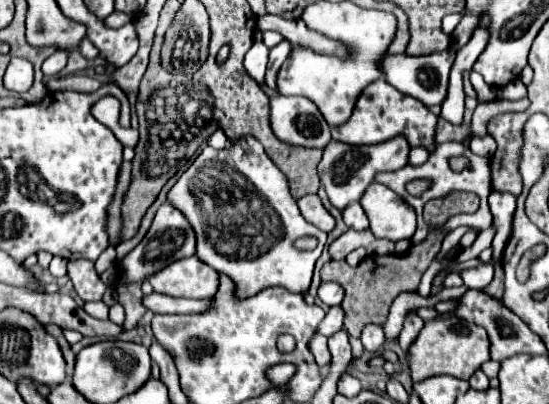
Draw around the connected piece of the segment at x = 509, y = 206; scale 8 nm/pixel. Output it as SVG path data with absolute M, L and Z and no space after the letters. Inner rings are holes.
M491 193L489 195L489 207L493 213L493 227L495 227L495 237L493 237L493 260L501 260L503 249L507 245L507 239L511 235L511 221L515 213L515 197L509 193Z

